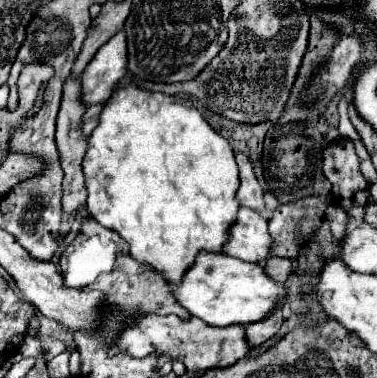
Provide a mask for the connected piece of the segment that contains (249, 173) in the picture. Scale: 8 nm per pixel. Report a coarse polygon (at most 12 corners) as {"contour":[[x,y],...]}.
{"contour":[[235,154],[241,174],[237,200],[241,206],[261,212],[263,188],[253,174],[249,158]]}

